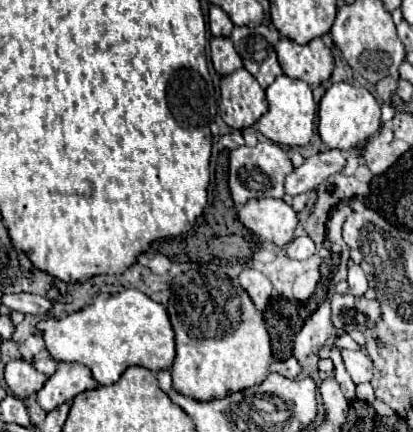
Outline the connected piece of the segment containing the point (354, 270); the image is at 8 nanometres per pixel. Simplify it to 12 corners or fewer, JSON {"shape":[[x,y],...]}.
{"shape":[[360,264],[348,268],[352,296],[364,296],[368,280]]}

